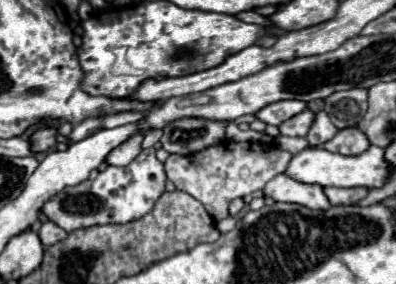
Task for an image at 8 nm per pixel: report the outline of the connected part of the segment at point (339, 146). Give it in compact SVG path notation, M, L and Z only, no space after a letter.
M344 128L344 130L338 130L338 134L324 142L320 148L328 150L328 152L338 152L338 154L362 154L364 150L368 150L370 142L366 138L366 134L358 128Z

